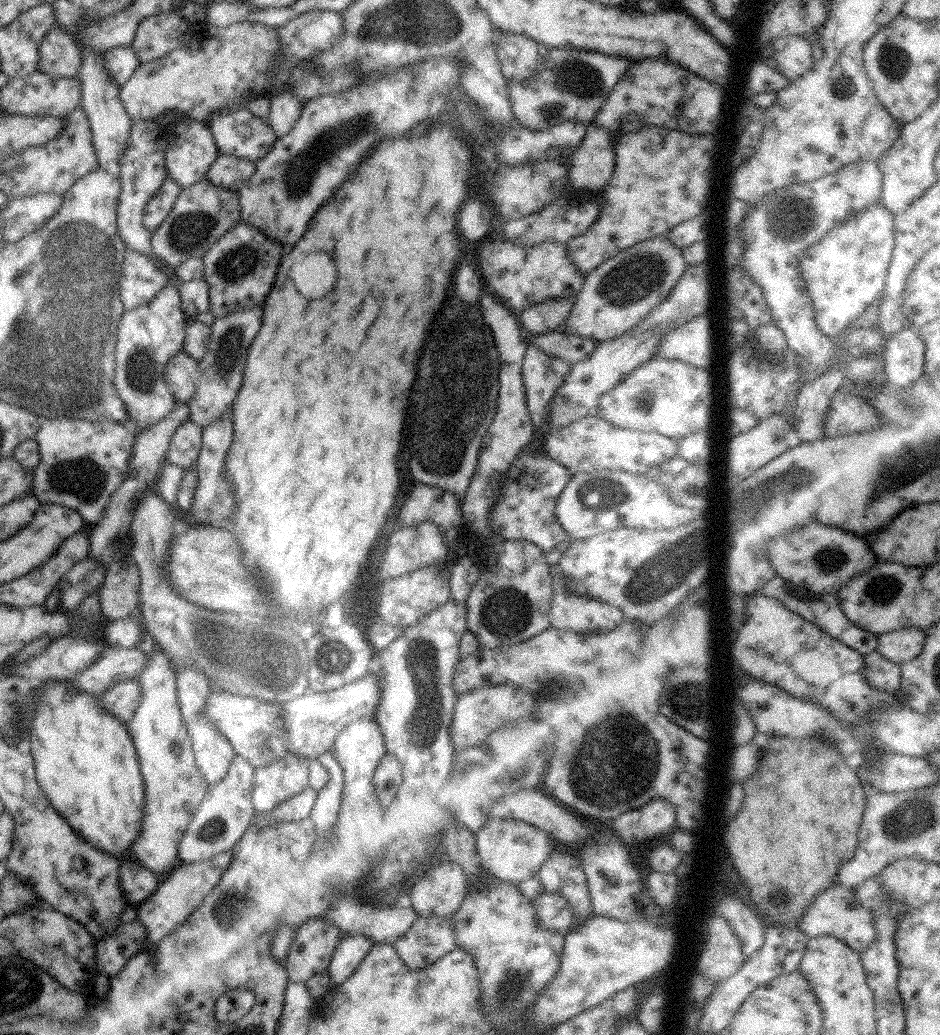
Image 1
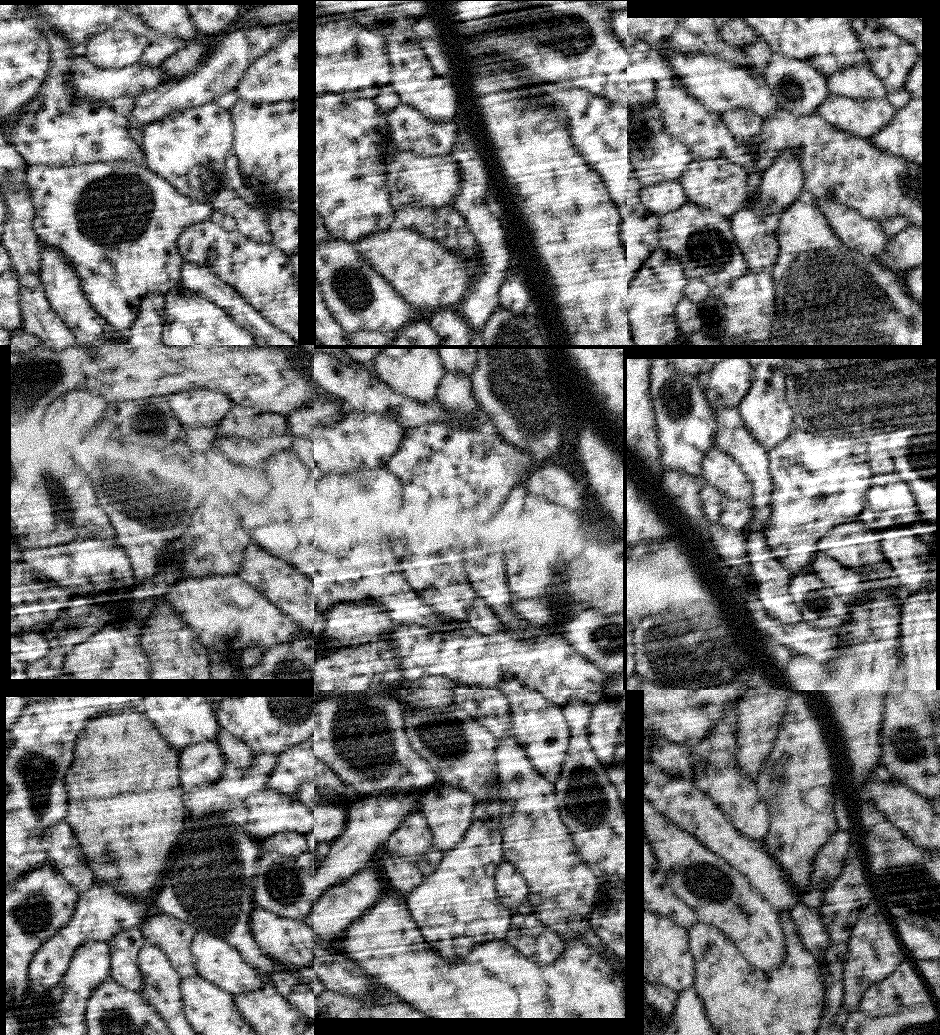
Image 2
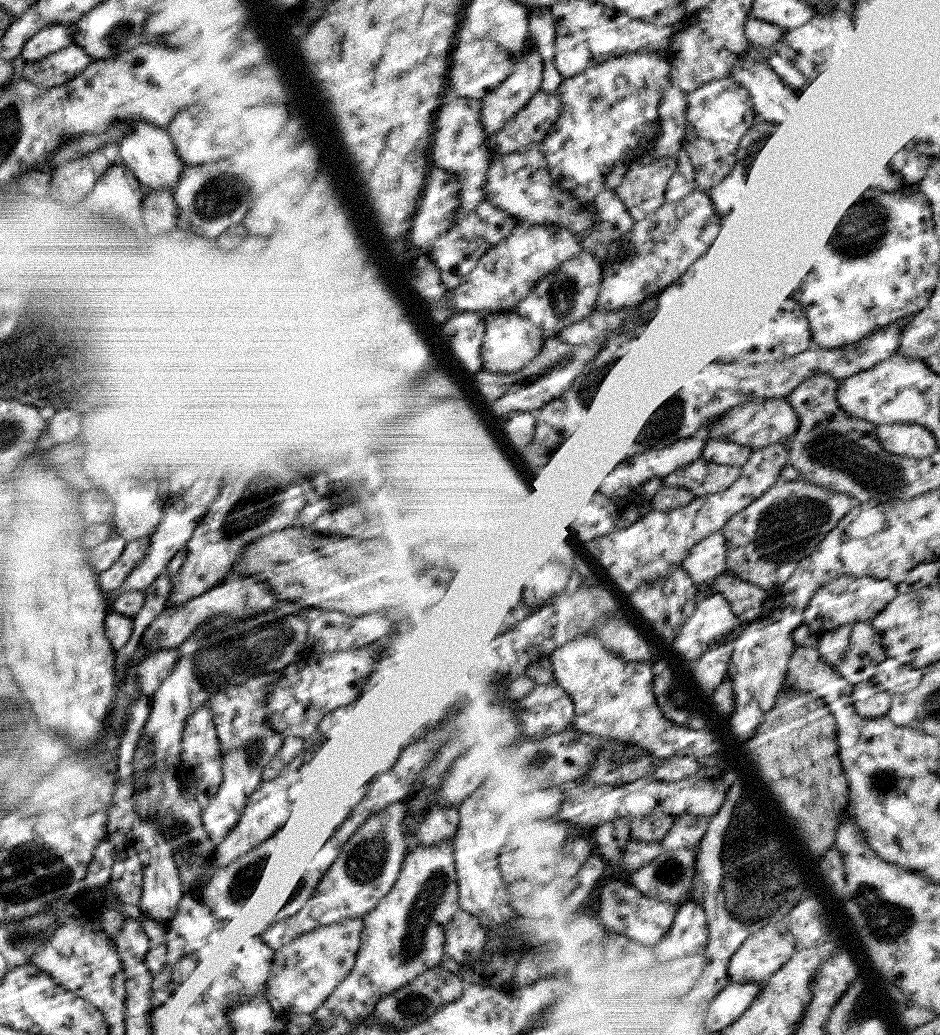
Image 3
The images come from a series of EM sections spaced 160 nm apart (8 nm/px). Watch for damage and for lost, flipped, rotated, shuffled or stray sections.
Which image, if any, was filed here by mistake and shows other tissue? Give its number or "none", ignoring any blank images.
none

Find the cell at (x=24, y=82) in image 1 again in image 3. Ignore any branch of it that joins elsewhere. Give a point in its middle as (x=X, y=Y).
(x=60, y=67)

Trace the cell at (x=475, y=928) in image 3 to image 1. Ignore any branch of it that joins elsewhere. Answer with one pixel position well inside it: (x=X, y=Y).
(x=439, y=893)

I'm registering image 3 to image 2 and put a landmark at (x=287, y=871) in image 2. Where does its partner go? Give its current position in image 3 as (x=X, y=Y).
(x=681, y=864)

